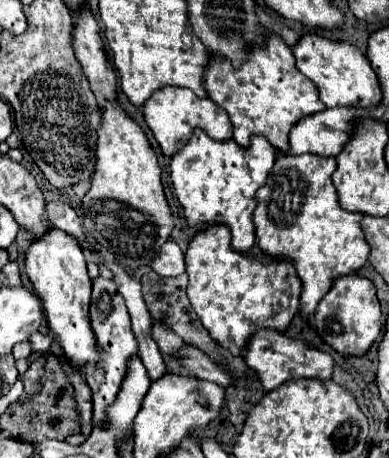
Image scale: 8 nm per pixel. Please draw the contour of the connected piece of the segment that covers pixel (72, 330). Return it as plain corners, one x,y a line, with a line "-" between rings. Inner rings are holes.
52,228
50,232
46,232
48,236
34,240
32,246
26,252
26,274
30,278
30,282
34,284
34,290
42,302
44,308
44,316
48,322
50,332
54,334
54,342
58,344
58,348
62,350
62,358
72,366
78,368
80,372
84,372
86,364
96,364
100,360
100,350
98,350
98,340
96,334
90,326
90,294
92,294
92,280
88,276
86,270
86,260
82,254
80,244
66,232

